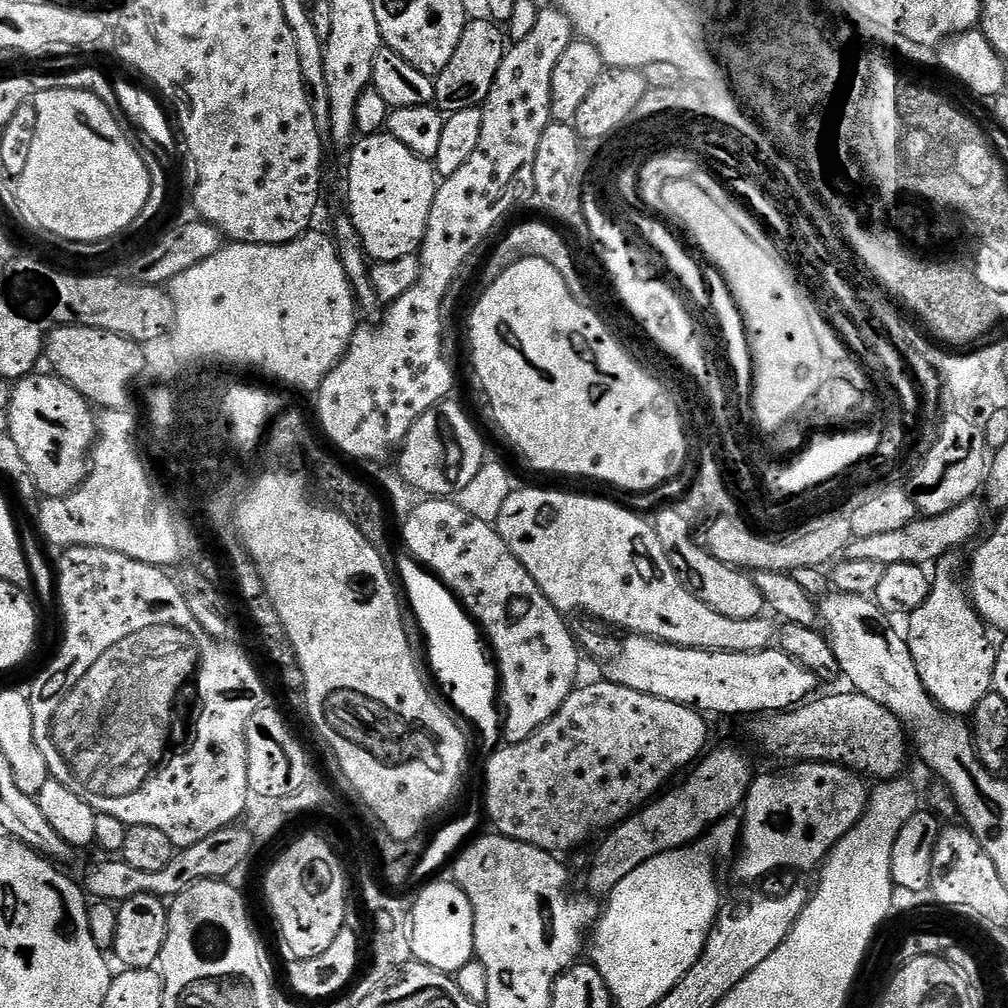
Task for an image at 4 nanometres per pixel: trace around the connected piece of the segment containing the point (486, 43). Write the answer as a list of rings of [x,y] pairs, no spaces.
[[[469,20],[462,30],[462,39],[458,42],[458,50],[454,50],[454,58],[434,78],[436,81],[436,98],[434,104],[440,112],[451,114],[458,110],[470,110],[483,105],[490,94],[490,86],[494,86],[494,78],[498,75],[498,66],[502,66],[506,51],[506,32],[497,21]]]

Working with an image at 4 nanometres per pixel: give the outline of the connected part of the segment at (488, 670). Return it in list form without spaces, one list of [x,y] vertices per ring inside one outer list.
[[[428,579],[432,580],[420,580],[413,586],[412,608],[428,639],[428,660],[432,663],[432,672],[441,690],[448,695],[447,703],[452,703],[470,723],[476,724],[486,743],[499,745],[502,716],[498,711],[498,672],[486,651],[481,629],[439,579]]]

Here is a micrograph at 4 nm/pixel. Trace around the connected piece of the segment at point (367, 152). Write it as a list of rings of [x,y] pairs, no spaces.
[[[389,134],[360,136],[348,154],[346,215],[354,222],[369,257],[379,262],[419,253],[438,187],[435,167]]]

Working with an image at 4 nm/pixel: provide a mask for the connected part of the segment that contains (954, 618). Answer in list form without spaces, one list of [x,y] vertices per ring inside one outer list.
[[[959,551],[948,552],[936,561],[936,576],[934,572],[926,602],[906,618],[906,637],[914,665],[930,698],[942,711],[964,718],[992,691],[996,648],[994,640],[992,644],[988,637],[989,629],[984,619],[976,613],[972,597],[968,595],[962,579],[960,555]]]

